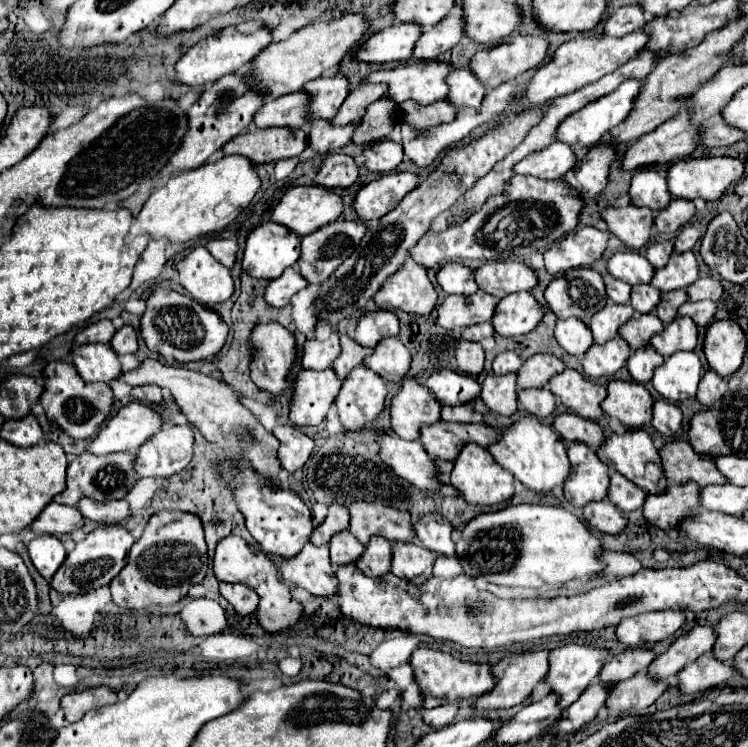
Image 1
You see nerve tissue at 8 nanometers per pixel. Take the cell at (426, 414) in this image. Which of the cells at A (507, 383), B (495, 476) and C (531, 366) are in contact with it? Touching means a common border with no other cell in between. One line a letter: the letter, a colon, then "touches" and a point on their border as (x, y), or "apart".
A: apart
B: apart
C: apart

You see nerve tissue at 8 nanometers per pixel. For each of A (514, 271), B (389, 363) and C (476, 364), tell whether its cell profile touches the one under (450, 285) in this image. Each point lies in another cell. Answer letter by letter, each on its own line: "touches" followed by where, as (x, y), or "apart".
A: touches (475, 279)
B: apart
C: apart

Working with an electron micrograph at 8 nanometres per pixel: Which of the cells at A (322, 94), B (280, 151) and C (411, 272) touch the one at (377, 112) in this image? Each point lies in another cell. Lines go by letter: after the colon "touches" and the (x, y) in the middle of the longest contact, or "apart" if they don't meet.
A: apart
B: apart
C: apart

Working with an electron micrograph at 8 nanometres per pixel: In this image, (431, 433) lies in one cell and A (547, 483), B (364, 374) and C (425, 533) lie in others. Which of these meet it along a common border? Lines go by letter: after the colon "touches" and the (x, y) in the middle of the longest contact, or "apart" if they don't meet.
A: touches (494, 441)
B: apart
C: apart

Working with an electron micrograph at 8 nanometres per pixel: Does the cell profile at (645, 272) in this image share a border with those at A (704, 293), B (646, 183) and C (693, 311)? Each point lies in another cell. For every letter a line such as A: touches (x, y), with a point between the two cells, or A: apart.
A: apart
B: apart
C: apart

